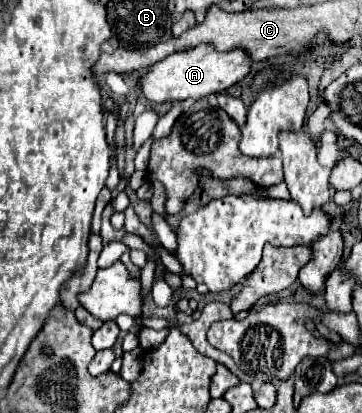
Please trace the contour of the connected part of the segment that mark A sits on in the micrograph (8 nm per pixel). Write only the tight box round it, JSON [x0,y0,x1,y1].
[137,44,251,104]

